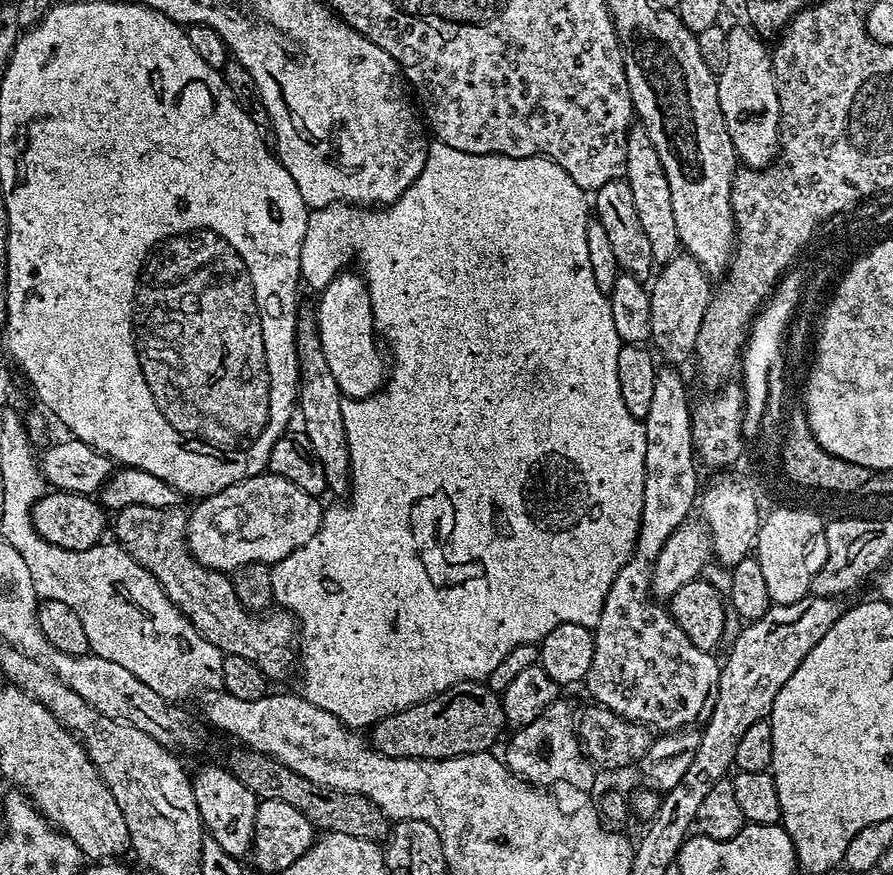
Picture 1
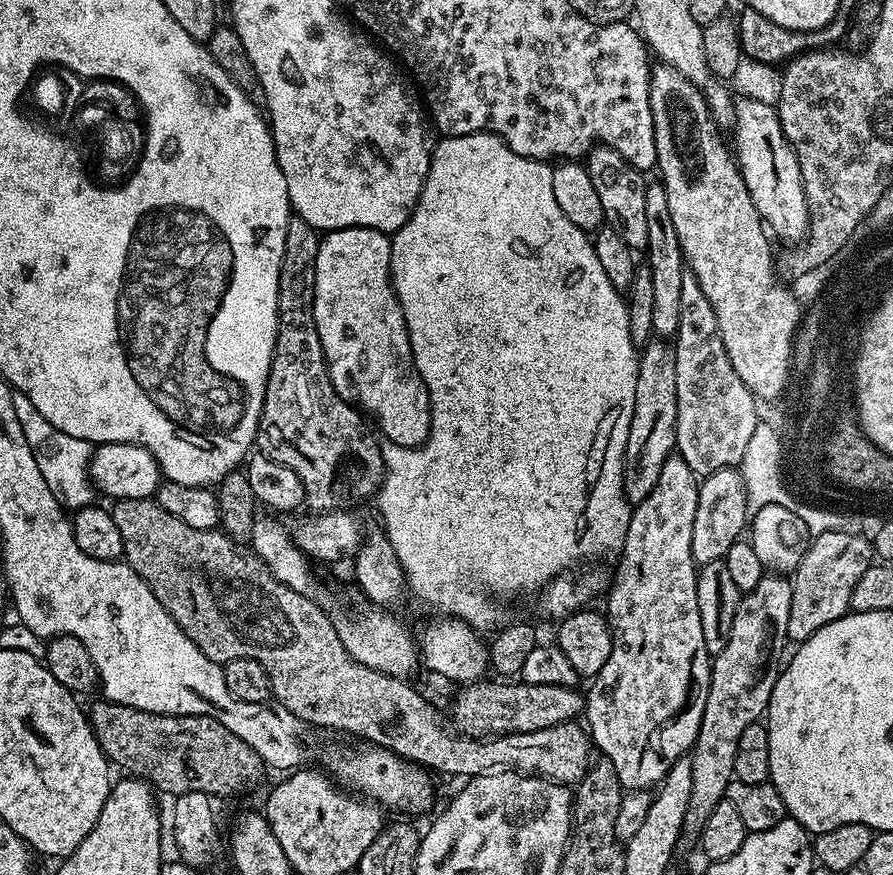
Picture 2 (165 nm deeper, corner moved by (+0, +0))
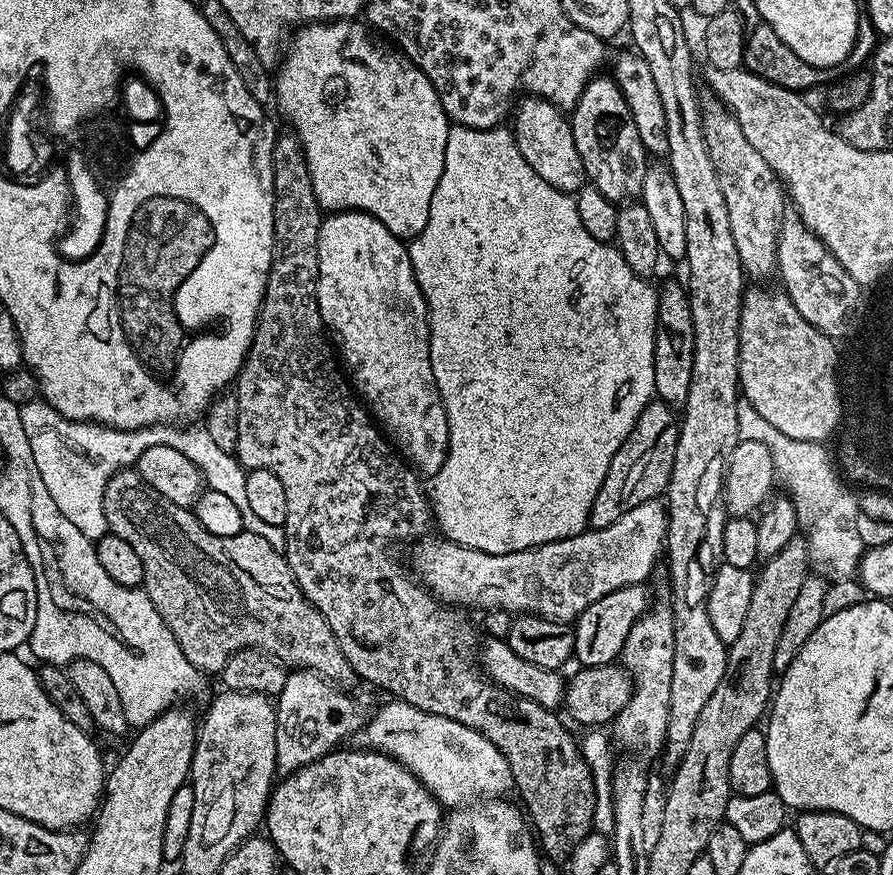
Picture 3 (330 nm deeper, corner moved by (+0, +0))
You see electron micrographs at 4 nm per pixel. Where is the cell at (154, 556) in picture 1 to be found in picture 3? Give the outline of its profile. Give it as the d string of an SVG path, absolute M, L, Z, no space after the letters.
M135 467L123 468L122 471L115 472L112 475L104 491L103 510L106 514L109 533L122 538L126 542L130 542L132 549L138 553L138 558L142 558L142 570L144 571L142 587L144 591L147 592L150 602L154 602L158 614L162 614L162 622L166 622L166 626L170 626L170 634L174 634L178 646L182 646L182 654L186 654L186 659L200 672L218 674L224 668L224 663L236 652L241 652L243 648L259 648L260 651L268 653L269 656L276 657L281 664L292 670L300 669L318 672L321 676L333 682L344 682L340 680L353 679L353 670L346 662L346 658L342 654L342 650L338 646L338 642L334 638L326 618L322 618L319 610L302 594L302 590L298 586L298 582L294 578L287 560L284 558L283 551L270 546L270 542L266 542L266 538L262 538L257 532L246 531L239 532L233 536L215 536L210 534L210 530L206 530L198 522L195 511L183 508L177 504L171 504L162 494L158 494L158 490L154 490L154 486L147 484L136 473Z

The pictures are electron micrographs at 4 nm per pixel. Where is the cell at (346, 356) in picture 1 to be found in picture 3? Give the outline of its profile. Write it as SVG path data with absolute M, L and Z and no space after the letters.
M333 212L325 215L320 221L320 233L318 234L316 297L318 298L320 317L324 320L324 327L334 337L335 347L342 357L342 364L346 372L346 367L348 367L349 373L347 372L347 375L354 385L355 395L366 405L367 411L370 413L373 421L375 421L381 429L386 430L387 439L394 445L395 451L399 453L421 477L431 478L434 474L438 474L438 470L442 470L442 462L446 462L446 458L448 457L448 419L446 418L446 410L442 406L442 398L438 394L438 386L434 382L434 370L430 366L428 307L426 306L424 295L418 286L416 275L412 269L410 254L408 253L408 244L401 240L399 236L390 234L390 230L386 230L386 226L382 226L382 222L378 222L378 218L374 218L365 212Z

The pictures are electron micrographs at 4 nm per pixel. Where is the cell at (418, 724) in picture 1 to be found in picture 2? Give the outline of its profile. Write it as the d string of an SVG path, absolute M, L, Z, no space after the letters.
M485 678L474 684L465 684L459 689L452 704L450 724L455 731L477 738L509 736L534 730L546 730L550 726L567 724L583 713L586 700L576 688L566 686L534 686L523 682L497 682Z

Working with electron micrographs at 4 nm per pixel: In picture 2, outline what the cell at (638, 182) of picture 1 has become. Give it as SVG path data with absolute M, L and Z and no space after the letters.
M649 183L646 187L646 263L650 279L654 281L653 333L660 338L675 337L678 330L678 310L682 295L682 274L686 270L684 255L678 242L678 230L674 230L674 218L670 218L670 202L666 198L663 183Z

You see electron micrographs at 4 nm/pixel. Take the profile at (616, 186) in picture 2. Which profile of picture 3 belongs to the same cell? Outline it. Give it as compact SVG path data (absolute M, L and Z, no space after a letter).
M597 75L586 90L582 90L582 98L578 98L575 108L571 109L570 119L574 146L578 146L578 158L582 158L587 183L602 190L610 201L635 201L642 190L642 178L646 178L650 157L638 134L638 126L634 126L634 114L620 85L615 79Z

